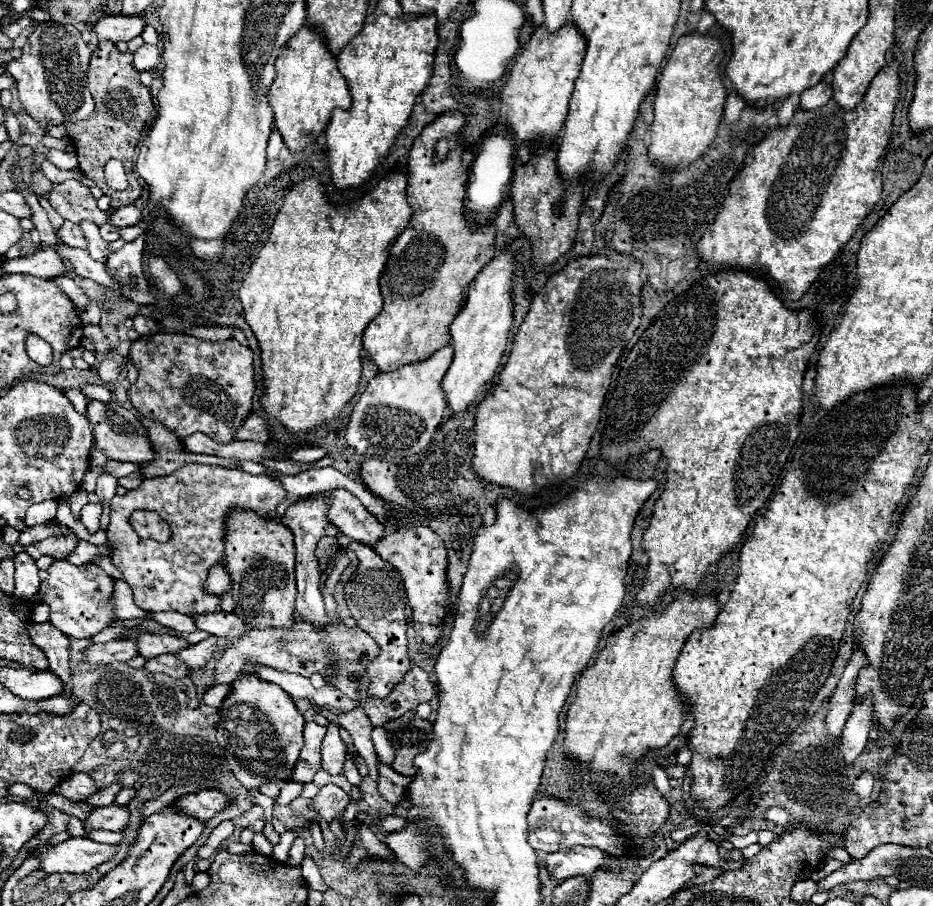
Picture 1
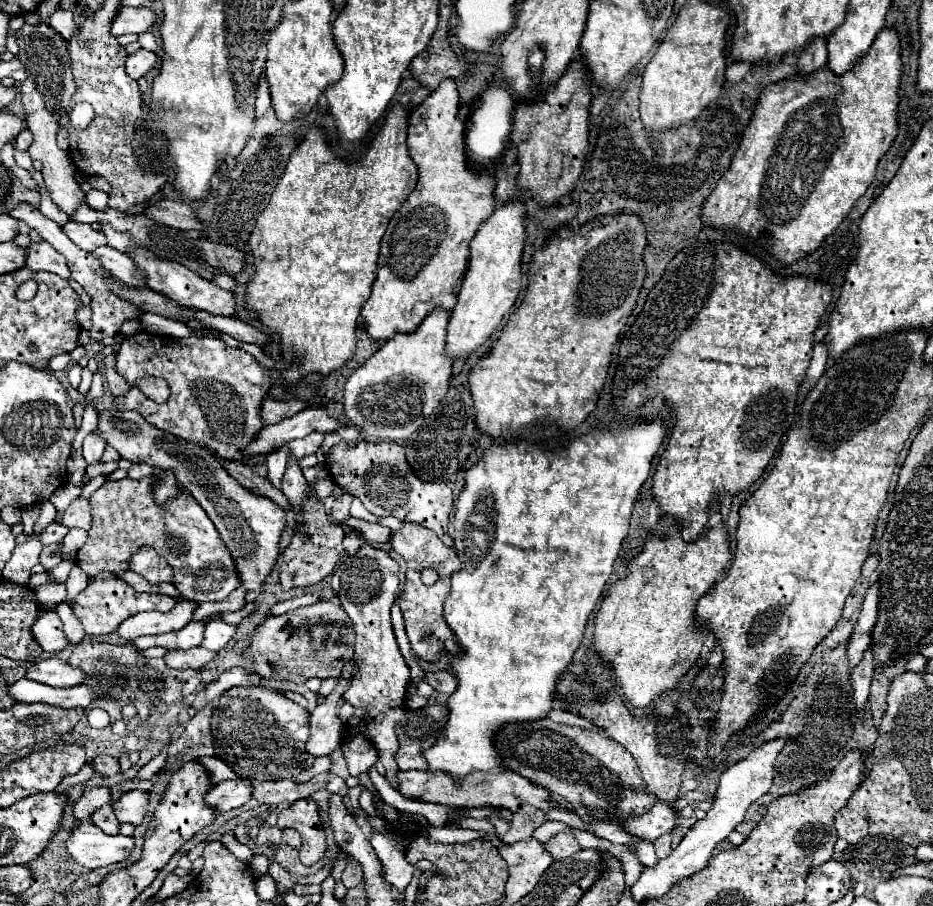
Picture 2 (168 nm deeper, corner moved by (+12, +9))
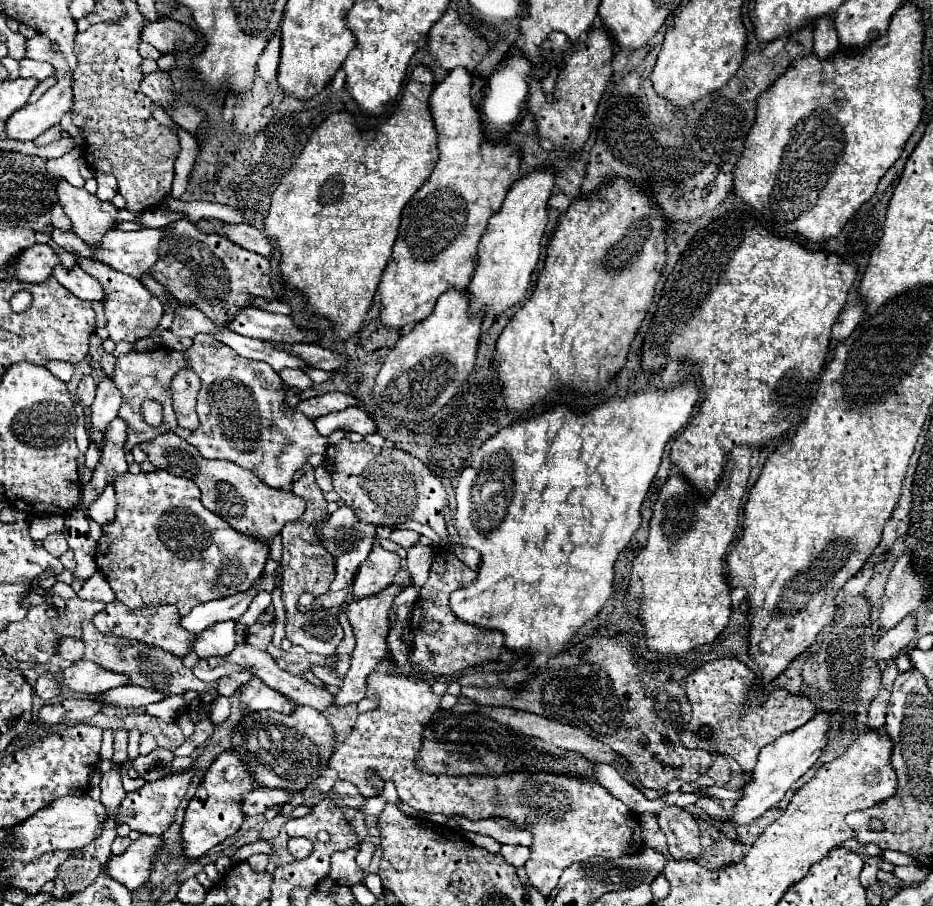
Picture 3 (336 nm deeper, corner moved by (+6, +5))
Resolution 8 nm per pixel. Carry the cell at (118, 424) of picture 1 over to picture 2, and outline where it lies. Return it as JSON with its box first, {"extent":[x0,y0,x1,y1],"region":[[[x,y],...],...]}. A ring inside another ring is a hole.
{"extent":[98,412,286,590],"region":[[[104,412],[98,420],[100,434],[104,434],[108,446],[112,446],[122,458],[132,462],[146,462],[160,470],[174,470],[176,482],[180,482],[180,486],[200,502],[224,538],[224,544],[236,560],[242,586],[246,590],[260,590],[270,578],[276,560],[280,558],[278,540],[286,526],[286,512],[270,498],[256,496],[238,480],[234,480],[212,452],[184,438],[176,438],[174,434],[156,430],[156,426],[148,424],[136,412]]]}

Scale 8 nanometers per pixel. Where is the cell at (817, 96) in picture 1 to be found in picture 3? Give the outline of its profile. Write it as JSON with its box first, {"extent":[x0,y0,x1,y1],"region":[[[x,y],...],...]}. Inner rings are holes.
{"extent":[812,18,838,58],"region":[[[820,18],[814,28],[814,50],[812,54],[818,58],[828,58],[838,50],[838,36],[834,30],[832,18]]]}

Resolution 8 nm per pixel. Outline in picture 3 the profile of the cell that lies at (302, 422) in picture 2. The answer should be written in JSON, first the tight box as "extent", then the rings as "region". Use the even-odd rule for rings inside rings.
{"extent":[314,406,376,436],"region":[[[350,406],[350,408],[338,410],[338,412],[330,412],[326,416],[320,416],[314,420],[314,426],[322,436],[330,436],[334,430],[358,432],[362,436],[376,432],[374,420],[358,406]]]}

